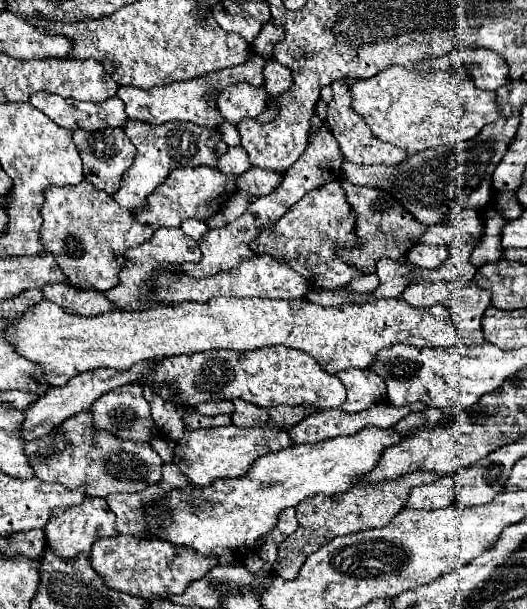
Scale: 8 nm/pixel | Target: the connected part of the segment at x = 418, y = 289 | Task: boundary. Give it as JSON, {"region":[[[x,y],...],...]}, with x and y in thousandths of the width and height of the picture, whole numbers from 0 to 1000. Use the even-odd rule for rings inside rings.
{"region":[[[829,461],[829,465],[787,465],[787,468],[776,468],[769,478],[765,478],[765,491],[772,498],[780,498],[784,504],[822,504],[829,498],[852,504],[856,511],[856,521],[863,527],[863,537],[867,537],[867,547],[879,547],[879,563],[882,567],[905,567],[905,563],[917,563],[917,547],[913,547],[913,521],[920,514],[920,507],[932,501],[932,484],[928,478],[913,475],[901,461],[894,461],[886,471],[875,471],[867,465],[852,465],[852,461]]]}

